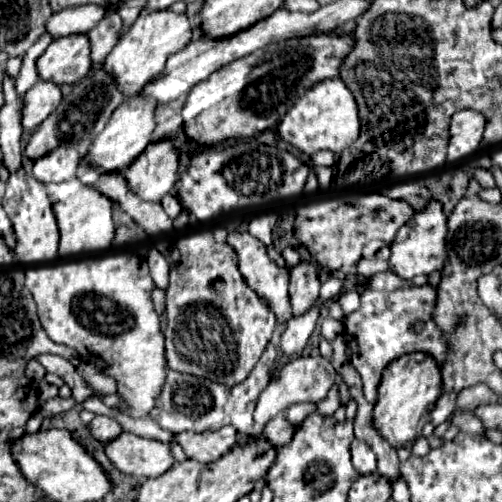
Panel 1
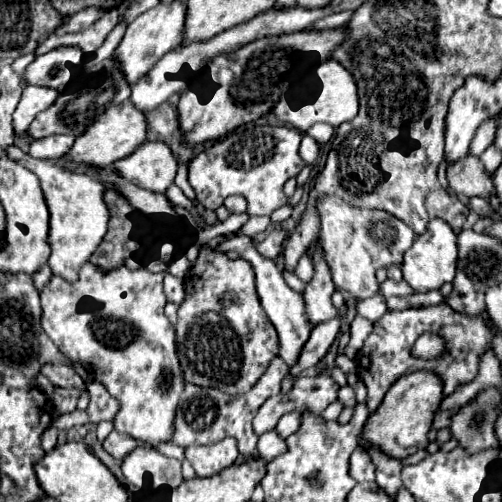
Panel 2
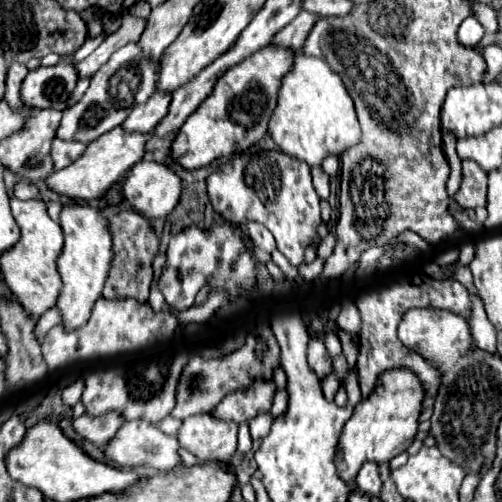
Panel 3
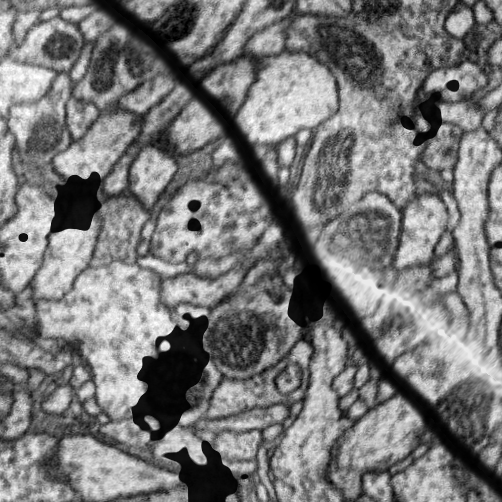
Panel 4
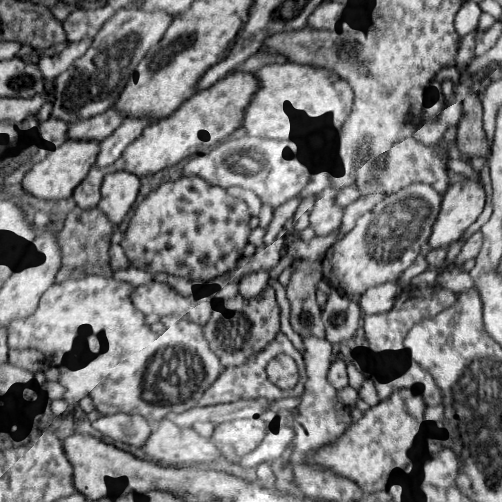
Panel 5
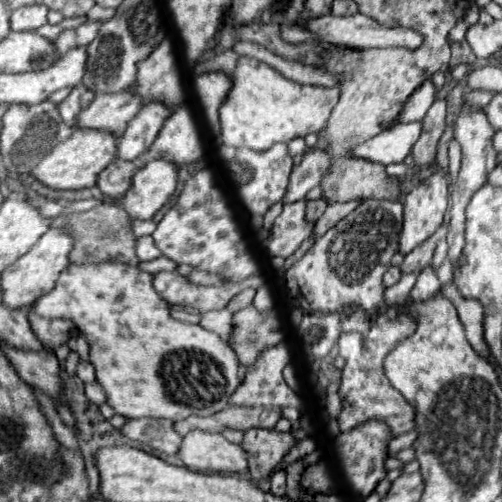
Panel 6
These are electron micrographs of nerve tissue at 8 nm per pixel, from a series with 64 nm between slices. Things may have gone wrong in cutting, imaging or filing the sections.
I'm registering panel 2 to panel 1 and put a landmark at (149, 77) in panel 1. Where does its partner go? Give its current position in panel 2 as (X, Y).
(145, 75)

